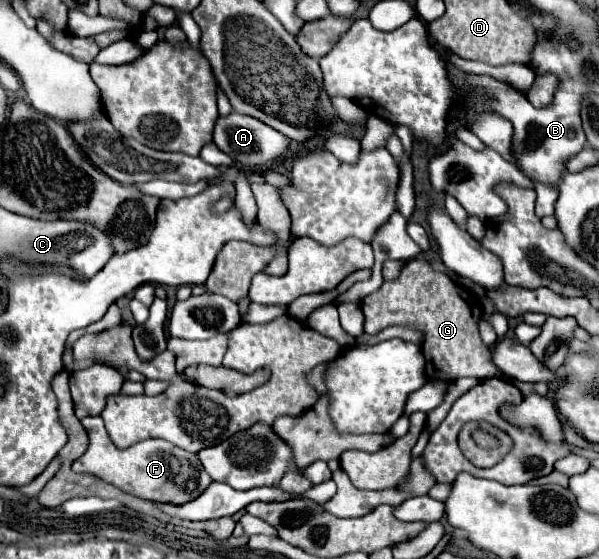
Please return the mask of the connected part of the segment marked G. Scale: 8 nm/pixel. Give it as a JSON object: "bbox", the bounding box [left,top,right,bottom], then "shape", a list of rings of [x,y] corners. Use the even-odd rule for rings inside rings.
{"bbox":[361,259,501,381],"shape":[[[411,259],[403,265],[401,273],[393,281],[383,285],[361,301],[361,307],[369,307],[367,333],[375,335],[391,325],[411,327],[423,333],[425,349],[425,373],[429,379],[455,381],[463,373],[471,373],[475,379],[501,377],[499,369],[491,363],[491,351],[481,341],[477,321],[481,309],[469,301],[469,295],[445,273],[439,273],[425,259]]]}

